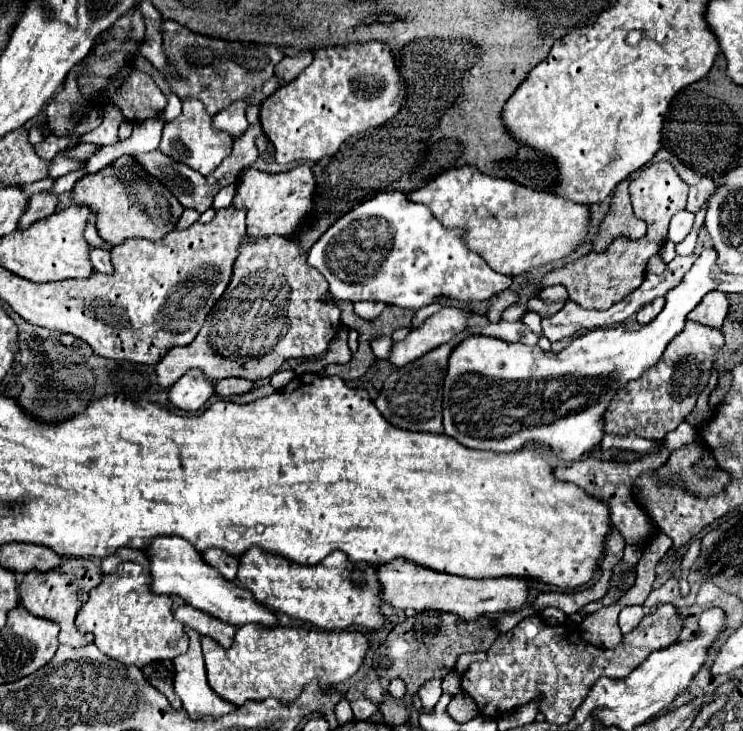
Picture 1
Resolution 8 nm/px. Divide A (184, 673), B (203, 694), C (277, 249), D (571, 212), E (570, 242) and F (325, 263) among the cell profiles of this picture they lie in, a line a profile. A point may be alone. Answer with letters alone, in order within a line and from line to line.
A B
C
D E
F

